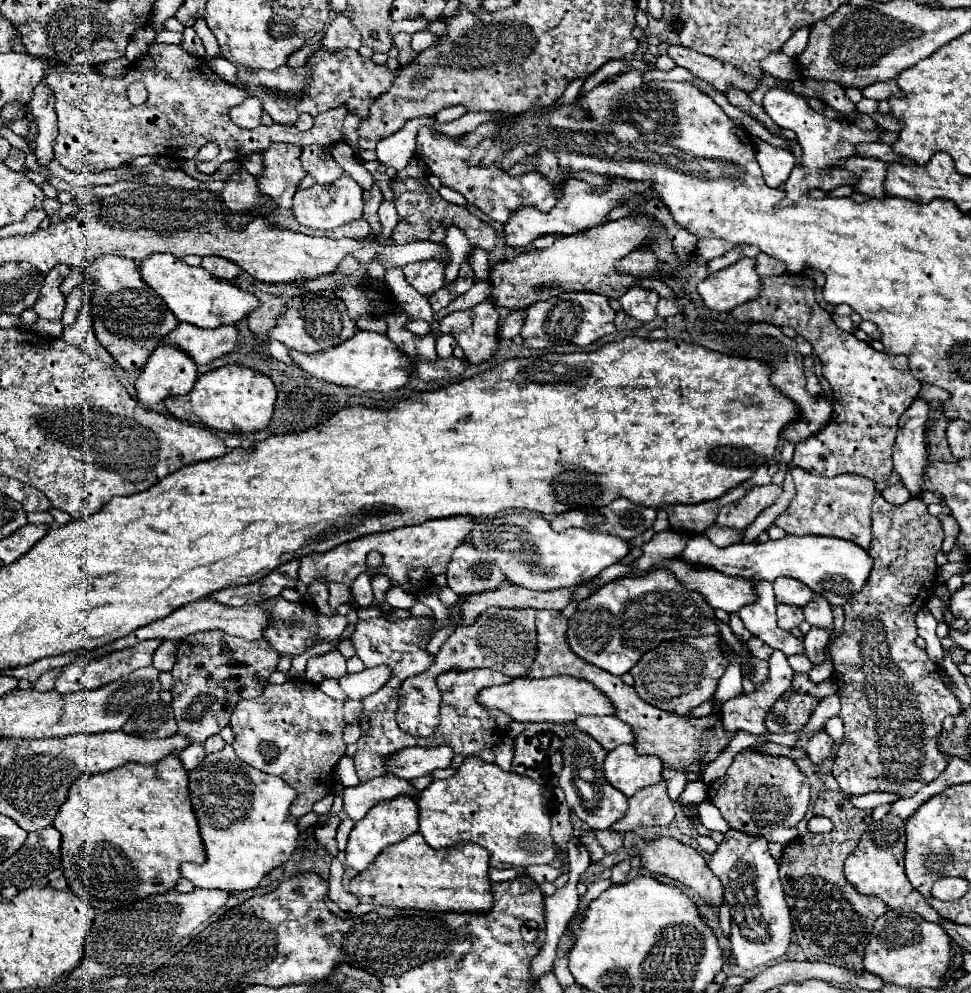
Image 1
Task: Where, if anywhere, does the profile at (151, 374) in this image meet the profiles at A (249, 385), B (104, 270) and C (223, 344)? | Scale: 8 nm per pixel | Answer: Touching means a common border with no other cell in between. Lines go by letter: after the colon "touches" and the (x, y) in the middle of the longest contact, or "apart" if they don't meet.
A: touches (184, 393)
B: touches (150, 355)
C: touches (182, 350)

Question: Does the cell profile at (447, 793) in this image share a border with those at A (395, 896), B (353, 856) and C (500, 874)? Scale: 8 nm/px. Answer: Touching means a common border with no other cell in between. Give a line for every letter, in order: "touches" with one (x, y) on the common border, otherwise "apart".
A: touches (454, 845)
B: touches (418, 814)
C: touches (506, 867)

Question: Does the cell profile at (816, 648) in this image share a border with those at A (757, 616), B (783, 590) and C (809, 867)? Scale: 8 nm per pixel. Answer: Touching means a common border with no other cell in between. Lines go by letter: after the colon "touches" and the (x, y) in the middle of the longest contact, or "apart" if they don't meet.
A: touches (803, 645)
B: apart
C: apart

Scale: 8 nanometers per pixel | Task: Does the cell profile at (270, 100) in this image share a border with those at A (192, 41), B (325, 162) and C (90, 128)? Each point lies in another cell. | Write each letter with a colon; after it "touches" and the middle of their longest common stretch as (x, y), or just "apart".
A: apart
B: apart
C: touches (284, 123)

